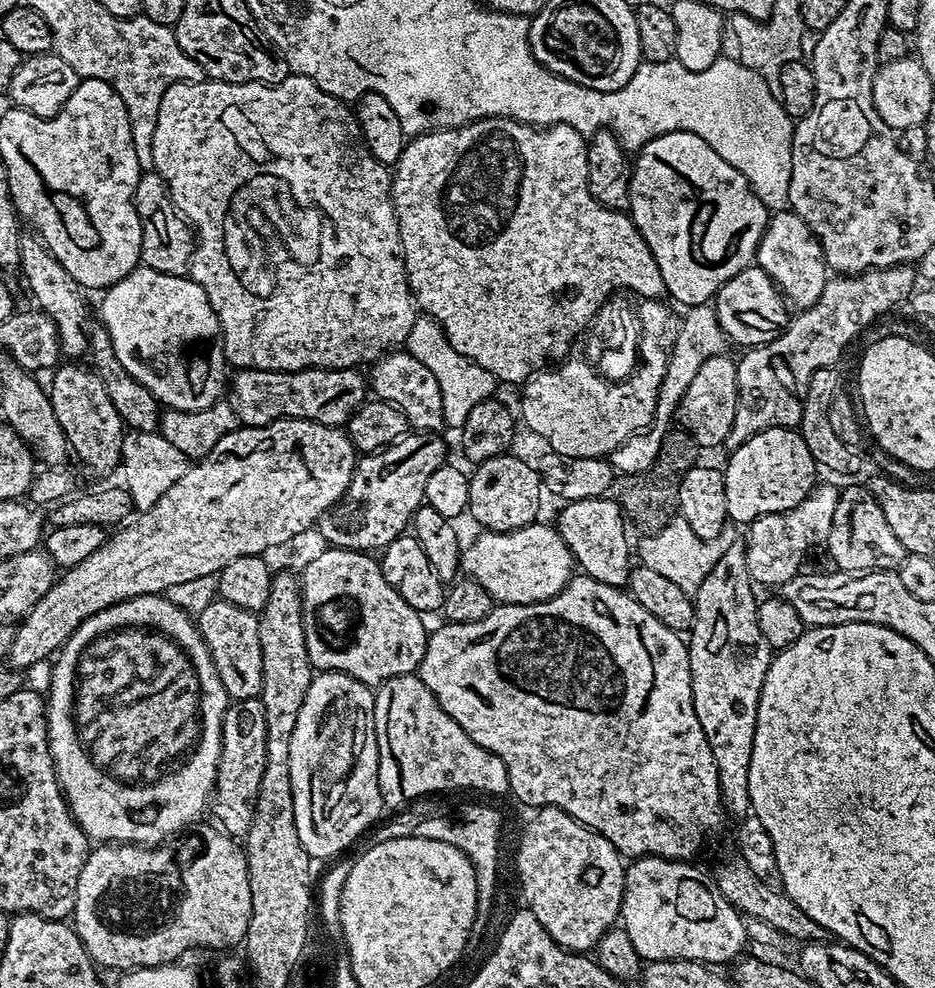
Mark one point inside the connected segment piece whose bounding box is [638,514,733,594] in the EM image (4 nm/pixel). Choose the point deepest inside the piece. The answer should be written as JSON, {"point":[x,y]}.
{"point":[677,553]}

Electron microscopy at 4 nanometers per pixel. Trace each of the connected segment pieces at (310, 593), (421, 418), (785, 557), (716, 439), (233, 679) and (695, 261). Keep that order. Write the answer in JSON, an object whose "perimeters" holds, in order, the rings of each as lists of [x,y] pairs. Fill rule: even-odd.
{"perimeters":[[[[325,547],[323,551],[324,552],[318,553],[317,556],[305,566],[304,573],[299,573],[298,576],[300,581],[300,597],[302,598],[304,633],[306,634],[306,654],[313,669],[319,670],[320,672],[341,672],[369,686],[382,685],[390,678],[413,675],[420,667],[430,635],[429,629],[424,629],[424,624],[420,621],[423,620],[421,613],[415,612],[410,606],[406,606],[406,602],[402,602],[398,590],[394,590],[394,586],[390,586],[390,582],[386,582],[386,578],[382,578],[380,562],[375,555],[367,552],[351,552],[350,550],[329,547]]],[[[394,350],[381,356],[371,368],[371,372],[368,372],[369,389],[377,399],[388,401],[402,410],[411,429],[439,433],[445,427],[438,380],[418,358],[414,358],[407,350]]],[[[817,483],[798,506],[785,512],[763,516],[747,525],[748,536],[743,537],[746,550],[746,572],[756,584],[765,584],[768,590],[779,589],[790,578],[801,575],[804,559],[811,548],[827,545],[830,526],[834,522],[834,510],[838,507],[841,489],[832,484]]],[[[723,354],[707,358],[698,367],[681,401],[676,404],[675,423],[692,435],[697,449],[700,450],[716,447],[719,449],[730,434],[730,426],[734,426],[734,410],[738,406],[738,370],[736,360],[729,356]]],[[[216,598],[195,617],[195,621],[228,697],[233,701],[257,699],[262,690],[262,642],[258,638],[257,613]]],[[[667,132],[646,142],[631,165],[629,204],[626,209],[634,226],[642,234],[658,270],[662,270],[665,293],[683,306],[707,304],[734,274],[755,261],[762,234],[768,225],[768,208],[754,194],[752,183],[726,158],[722,158],[698,134]]]]}

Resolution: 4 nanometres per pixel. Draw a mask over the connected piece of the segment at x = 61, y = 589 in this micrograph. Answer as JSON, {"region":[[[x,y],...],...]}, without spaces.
{"region":[[[295,419],[276,420],[268,425],[258,426],[257,428],[237,427],[235,431],[222,437],[218,444],[209,453],[206,453],[204,457],[191,463],[187,467],[185,474],[166,490],[154,506],[148,510],[141,511],[134,519],[131,519],[126,525],[117,529],[114,532],[116,534],[111,533],[105,539],[104,544],[90,554],[90,558],[86,558],[85,561],[78,563],[78,565],[72,568],[65,569],[63,574],[55,579],[50,590],[31,607],[15,627],[13,642],[6,657],[9,665],[17,670],[25,670],[24,668],[36,665],[46,657],[46,659],[49,659],[56,651],[63,647],[65,641],[72,636],[72,632],[82,621],[96,613],[100,613],[103,609],[108,609],[111,605],[118,604],[120,601],[133,600],[135,597],[161,595],[171,586],[190,582],[190,580],[196,580],[200,577],[215,577],[226,566],[230,566],[230,562],[234,562],[234,558],[264,556],[267,553],[267,548],[280,548],[283,544],[290,543],[295,536],[302,535],[311,524],[313,527],[329,508],[333,508],[344,497],[344,492],[350,486],[350,478],[356,469],[357,459],[358,453],[356,447],[352,444],[352,440],[348,437],[347,431],[343,427],[322,425],[314,420]]]}

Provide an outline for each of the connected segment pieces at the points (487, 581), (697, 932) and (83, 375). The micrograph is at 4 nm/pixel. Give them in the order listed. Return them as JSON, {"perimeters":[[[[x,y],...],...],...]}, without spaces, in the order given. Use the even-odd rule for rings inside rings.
{"perimeters":[[[[551,523],[527,524],[526,527],[515,528],[512,532],[484,530],[479,534],[481,536],[469,548],[467,545],[463,549],[462,572],[467,579],[478,582],[478,586],[482,586],[482,590],[486,590],[486,594],[490,594],[493,601],[501,604],[537,604],[554,598],[561,590],[568,587],[568,582],[574,575],[572,551]]],[[[641,856],[633,859],[627,865],[624,874],[624,893],[622,894],[622,906],[620,907],[619,923],[626,934],[630,934],[630,942],[634,942],[634,950],[638,950],[641,961],[649,960],[698,960],[709,966],[721,966],[727,960],[735,961],[745,951],[747,945],[746,930],[742,926],[742,915],[737,912],[736,907],[726,899],[711,883],[704,881],[704,876],[696,868],[691,868],[691,863],[682,860],[667,860],[661,856]]],[[[74,362],[59,365],[48,382],[48,397],[54,416],[62,428],[71,453],[94,474],[108,474],[121,463],[121,448],[126,425],[115,410],[110,396],[96,373],[89,367]]]]}

